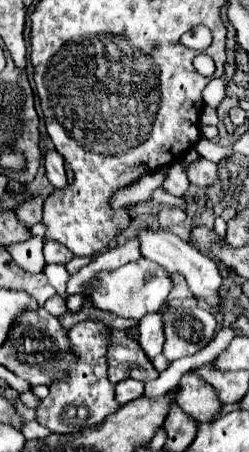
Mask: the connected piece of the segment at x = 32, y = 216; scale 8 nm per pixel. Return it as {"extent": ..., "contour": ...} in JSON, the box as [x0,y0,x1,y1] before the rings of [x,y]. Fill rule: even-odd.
{"extent":[16,197,44,227],"contour":[[[40,197],[30,199],[22,207],[16,209],[16,215],[20,217],[20,221],[24,221],[24,225],[32,227],[32,223],[42,221],[42,205],[44,205],[44,201]]]}

